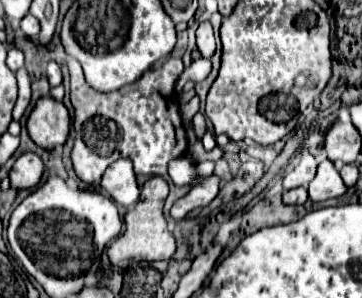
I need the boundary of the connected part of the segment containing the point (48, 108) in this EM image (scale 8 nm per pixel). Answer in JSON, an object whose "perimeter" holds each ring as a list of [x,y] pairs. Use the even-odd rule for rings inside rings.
{"perimeter":[[[41,98],[27,118],[29,138],[43,150],[63,146],[69,138],[71,116],[63,102],[53,98]]]}

